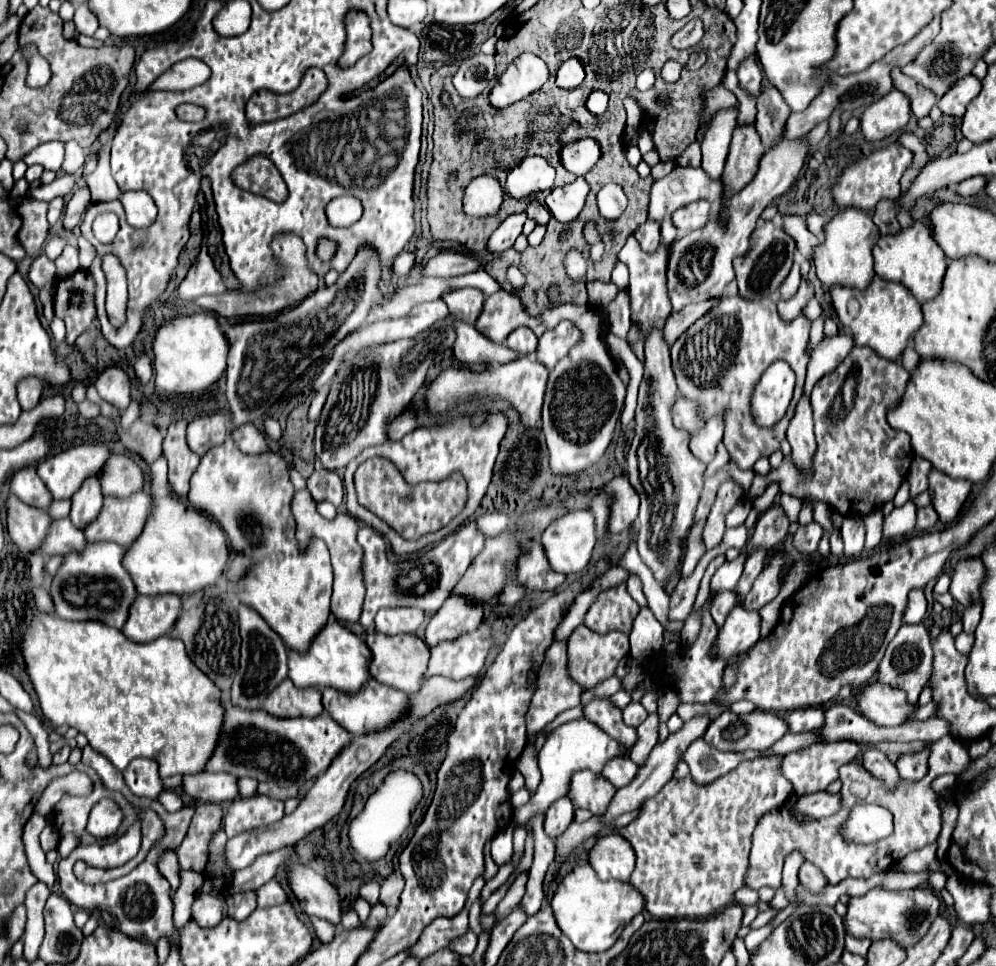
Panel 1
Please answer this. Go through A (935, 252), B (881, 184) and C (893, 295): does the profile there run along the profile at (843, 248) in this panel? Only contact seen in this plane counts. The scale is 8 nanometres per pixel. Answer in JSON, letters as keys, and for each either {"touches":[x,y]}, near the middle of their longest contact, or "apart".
{"A":{"touches":[873,255]},"B":{"touches":[854,207]},"C":{"touches":[855,288]}}

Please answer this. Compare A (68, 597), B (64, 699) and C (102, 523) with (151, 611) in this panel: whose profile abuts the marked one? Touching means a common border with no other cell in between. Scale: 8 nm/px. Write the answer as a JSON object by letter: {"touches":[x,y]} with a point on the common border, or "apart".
{"A":{"touches":[128,612]},"B":{"touches":[141,642]},"C":"apart"}

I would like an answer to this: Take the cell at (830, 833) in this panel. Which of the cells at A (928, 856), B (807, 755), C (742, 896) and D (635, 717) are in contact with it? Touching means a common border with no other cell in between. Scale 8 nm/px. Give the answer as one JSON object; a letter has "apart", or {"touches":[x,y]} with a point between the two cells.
{"A":{"touches":[914,850]},"B":{"touches":[843,765]},"C":{"touches":[751,889]},"D":"apart"}

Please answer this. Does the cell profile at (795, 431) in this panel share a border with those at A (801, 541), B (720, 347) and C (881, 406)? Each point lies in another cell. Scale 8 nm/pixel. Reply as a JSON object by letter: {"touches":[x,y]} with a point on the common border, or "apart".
{"A":"apart","B":{"touches":[792,416]},"C":{"touches":[814,441]}}

